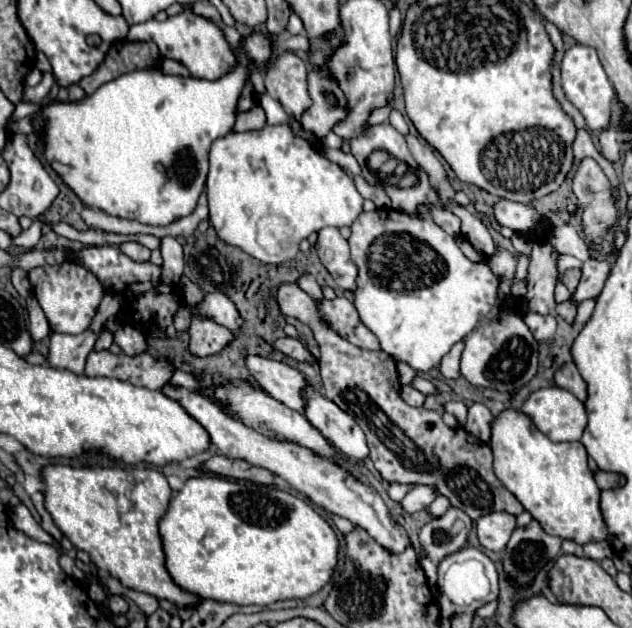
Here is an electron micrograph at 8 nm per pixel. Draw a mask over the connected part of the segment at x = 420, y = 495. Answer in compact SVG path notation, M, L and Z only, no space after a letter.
M416 486L414 490L410 490L410 492L404 496L402 506L404 506L406 512L416 512L416 510L422 510L424 506L428 506L434 498L436 498L436 488Z

